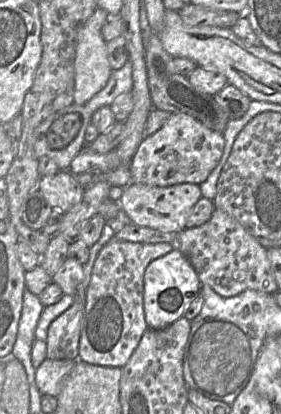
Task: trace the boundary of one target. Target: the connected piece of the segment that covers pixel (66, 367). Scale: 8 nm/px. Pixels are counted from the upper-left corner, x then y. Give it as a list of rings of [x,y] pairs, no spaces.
[[[46,358],[36,369],[35,381],[42,395],[57,397],[62,383],[74,368],[76,360]]]

